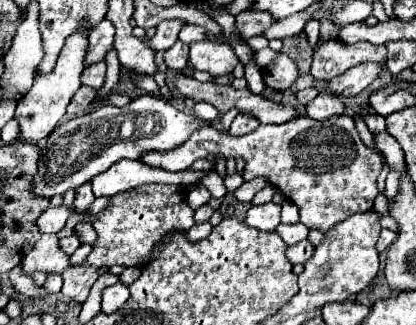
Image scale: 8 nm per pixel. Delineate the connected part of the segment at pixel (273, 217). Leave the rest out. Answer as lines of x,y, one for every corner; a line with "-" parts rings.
267,202
267,204
259,204
259,206
251,206
245,214
245,224
249,228
257,228
257,230
267,230
273,232
279,224
279,214
281,214
281,206

